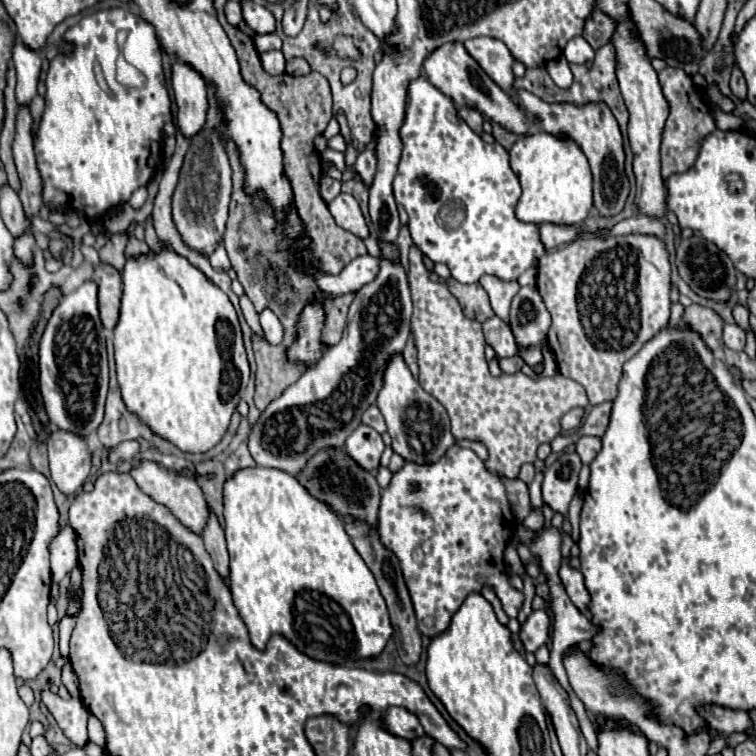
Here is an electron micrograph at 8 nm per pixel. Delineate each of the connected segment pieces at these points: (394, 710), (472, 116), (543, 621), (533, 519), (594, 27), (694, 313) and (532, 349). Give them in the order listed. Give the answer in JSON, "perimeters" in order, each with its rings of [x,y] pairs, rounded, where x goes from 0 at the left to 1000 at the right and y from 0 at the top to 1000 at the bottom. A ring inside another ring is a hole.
{"perimeters":[[[[519,934],[505,944],[508,960],[524,971],[532,974],[537,979],[550,979],[550,974],[561,974],[561,963],[556,958],[556,952],[550,950],[550,944],[545,944],[537,937],[529,934]]],[[[606,143],[606,151],[614,156],[614,161],[630,175],[638,177],[638,151],[627,143]]],[[[706,807],[688,833],[688,847],[698,862],[709,862],[722,852],[728,833],[728,815],[722,807]]],[[[716,675],[704,676],[700,683],[697,683],[688,693],[693,697],[704,701],[713,702],[720,696],[721,687]]],[[[786,13],[780,26],[772,34],[770,48],[778,53],[778,58],[791,66],[794,61],[804,58],[810,50],[810,42],[815,40],[815,29],[807,21],[799,21],[794,13]]],[[[913,402],[905,413],[905,426],[913,429],[921,439],[926,439],[926,444],[931,447],[939,463],[955,460],[958,423],[952,421],[950,413],[944,413],[942,407],[926,405],[926,402]]],[[[685,458],[685,468],[688,474],[698,481],[698,484],[709,484],[717,481],[717,463],[712,458]]]]}

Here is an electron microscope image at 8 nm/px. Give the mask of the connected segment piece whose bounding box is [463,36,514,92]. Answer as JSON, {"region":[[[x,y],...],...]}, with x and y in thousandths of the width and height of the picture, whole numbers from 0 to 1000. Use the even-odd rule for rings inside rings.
{"region":[[[622,50],[612,56],[614,62],[638,87],[638,93],[667,119],[672,122],[677,116],[680,108],[680,95],[677,95],[677,85],[680,77],[672,69],[669,58],[656,53],[656,50]]]}

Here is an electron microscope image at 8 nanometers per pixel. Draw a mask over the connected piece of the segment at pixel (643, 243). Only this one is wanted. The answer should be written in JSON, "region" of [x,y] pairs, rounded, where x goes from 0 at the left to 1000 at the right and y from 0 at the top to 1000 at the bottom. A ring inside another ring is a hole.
{"region":[[[828,310],[828,312],[804,312],[804,315],[791,315],[791,317],[762,317],[751,325],[746,325],[746,328],[735,328],[730,333],[722,333],[714,341],[712,384],[720,392],[720,402],[722,402],[725,413],[730,415],[730,434],[725,439],[728,463],[735,468],[741,495],[749,497],[749,500],[762,503],[765,508],[770,508],[783,537],[815,526],[817,503],[823,497],[823,481],[828,476],[833,476],[852,458],[852,452],[857,452],[873,434],[878,434],[884,429],[884,421],[886,421],[886,360],[889,360],[886,336],[881,331],[878,317],[873,317],[870,312],[857,312],[857,310]]]}

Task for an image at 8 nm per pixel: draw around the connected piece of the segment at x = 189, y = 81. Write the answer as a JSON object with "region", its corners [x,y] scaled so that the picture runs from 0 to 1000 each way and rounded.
{"region":[[[230,79],[228,116],[235,138],[235,169],[246,183],[254,183],[272,161],[272,106],[251,85]]]}

